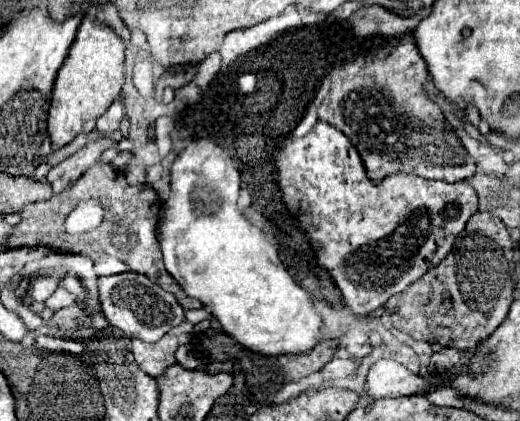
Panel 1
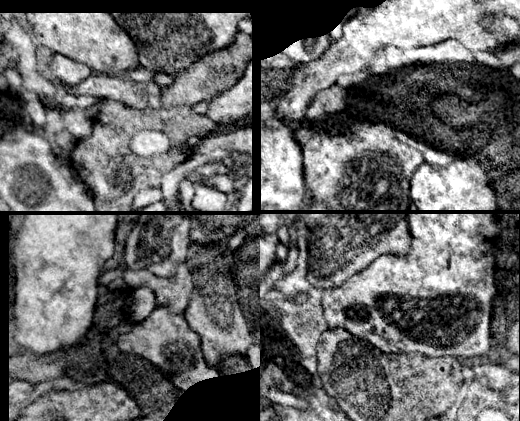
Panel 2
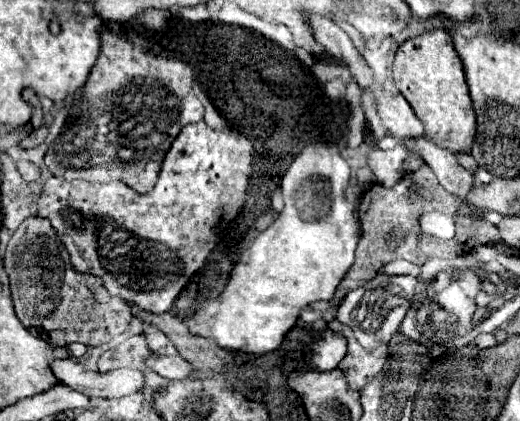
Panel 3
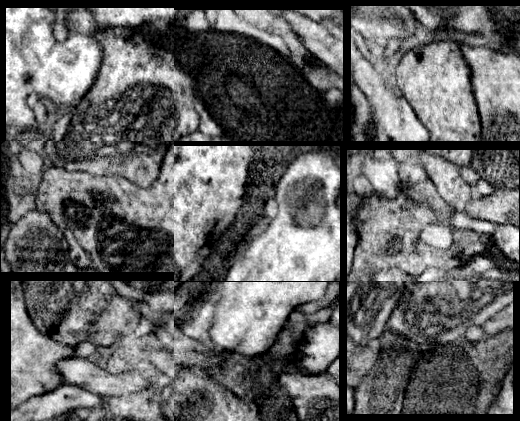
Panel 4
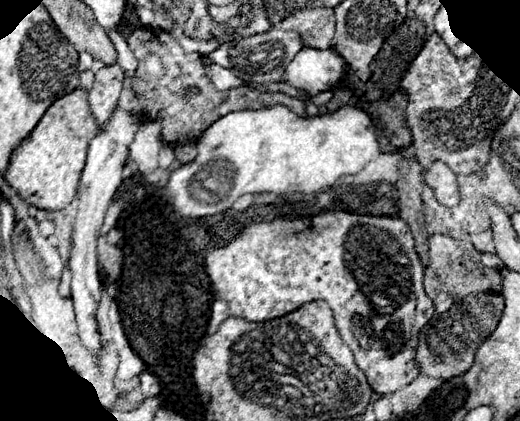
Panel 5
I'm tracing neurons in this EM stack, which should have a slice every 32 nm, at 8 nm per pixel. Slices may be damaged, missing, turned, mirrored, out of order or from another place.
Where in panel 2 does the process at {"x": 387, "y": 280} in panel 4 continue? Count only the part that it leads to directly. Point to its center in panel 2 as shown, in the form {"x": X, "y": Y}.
{"x": 150, "y": 195}

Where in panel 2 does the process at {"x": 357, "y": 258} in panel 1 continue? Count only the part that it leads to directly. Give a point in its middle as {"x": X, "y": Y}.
{"x": 435, "y": 301}

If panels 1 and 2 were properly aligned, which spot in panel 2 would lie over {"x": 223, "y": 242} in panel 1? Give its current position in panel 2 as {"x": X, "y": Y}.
{"x": 55, "y": 223}

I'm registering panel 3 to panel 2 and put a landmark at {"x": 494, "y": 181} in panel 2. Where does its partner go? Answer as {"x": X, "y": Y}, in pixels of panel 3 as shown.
{"x": 252, "y": 172}

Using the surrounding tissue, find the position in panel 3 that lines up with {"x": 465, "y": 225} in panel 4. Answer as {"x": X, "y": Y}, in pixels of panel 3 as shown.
{"x": 467, "y": 216}

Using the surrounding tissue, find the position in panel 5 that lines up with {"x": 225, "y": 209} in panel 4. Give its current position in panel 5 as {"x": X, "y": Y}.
{"x": 274, "y": 236}

